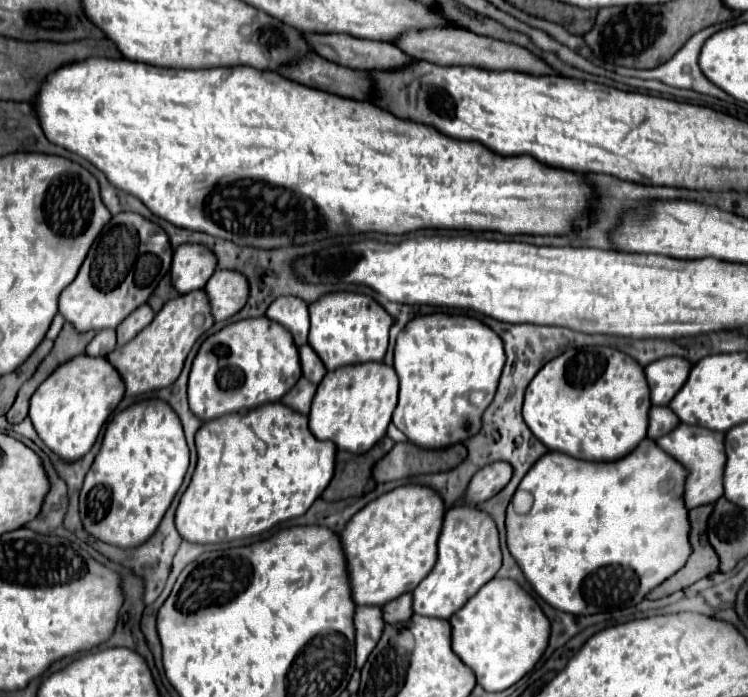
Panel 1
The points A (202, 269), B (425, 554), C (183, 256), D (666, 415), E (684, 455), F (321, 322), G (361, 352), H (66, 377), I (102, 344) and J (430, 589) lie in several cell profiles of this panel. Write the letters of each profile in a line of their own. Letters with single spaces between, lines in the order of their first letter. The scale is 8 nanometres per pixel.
A C
B
D
E
F G
H
I
J

